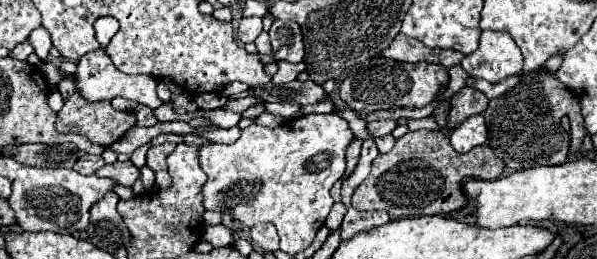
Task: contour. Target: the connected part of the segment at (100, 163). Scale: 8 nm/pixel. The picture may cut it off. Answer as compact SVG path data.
M82 155L74 163L74 171L78 171L80 175L94 175L100 167L104 167L104 159L100 155Z

